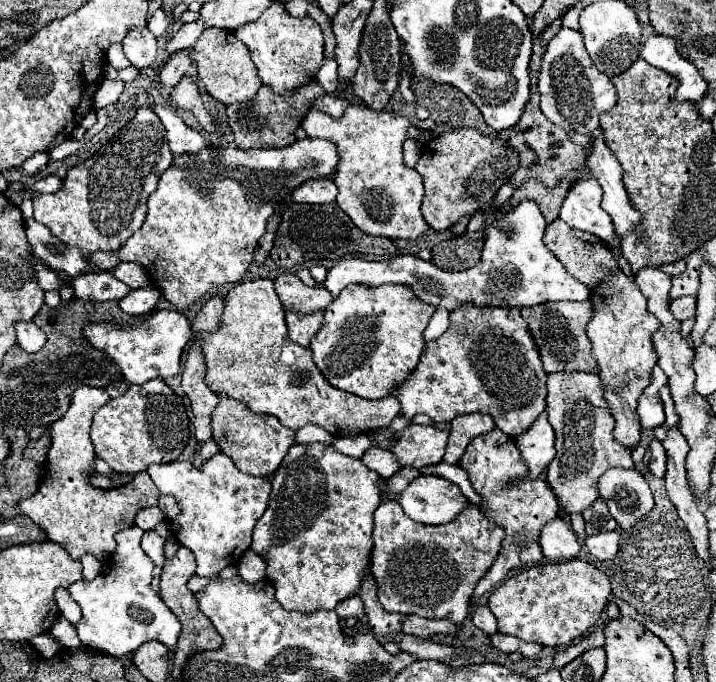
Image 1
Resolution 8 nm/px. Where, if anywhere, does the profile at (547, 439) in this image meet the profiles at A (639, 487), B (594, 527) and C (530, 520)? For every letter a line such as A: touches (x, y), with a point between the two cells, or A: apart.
A: apart
B: apart
C: touches (525, 462)

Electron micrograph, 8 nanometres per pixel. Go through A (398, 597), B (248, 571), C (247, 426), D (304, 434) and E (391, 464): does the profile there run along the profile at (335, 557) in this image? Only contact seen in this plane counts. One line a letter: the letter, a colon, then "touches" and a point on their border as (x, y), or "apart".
A: touches (371, 534)
B: touches (262, 559)
C: touches (282, 459)
D: touches (313, 442)
E: touches (369, 467)

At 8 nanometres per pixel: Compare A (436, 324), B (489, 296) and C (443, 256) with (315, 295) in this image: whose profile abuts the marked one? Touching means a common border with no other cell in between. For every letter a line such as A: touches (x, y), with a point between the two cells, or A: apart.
A: apart
B: touches (328, 291)
C: apart

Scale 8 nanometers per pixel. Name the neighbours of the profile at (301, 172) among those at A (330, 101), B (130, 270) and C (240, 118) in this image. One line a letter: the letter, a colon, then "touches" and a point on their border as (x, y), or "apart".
A: apart
B: touches (136, 263)
C: touches (266, 148)

